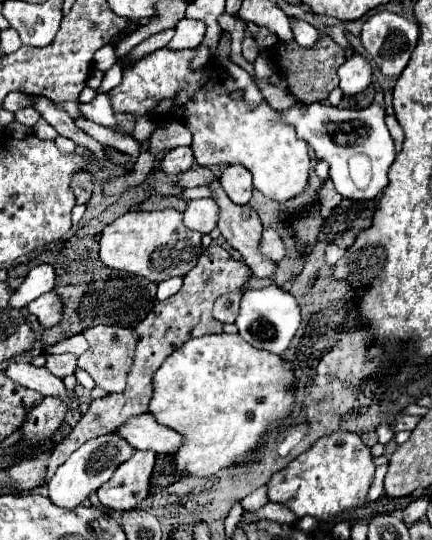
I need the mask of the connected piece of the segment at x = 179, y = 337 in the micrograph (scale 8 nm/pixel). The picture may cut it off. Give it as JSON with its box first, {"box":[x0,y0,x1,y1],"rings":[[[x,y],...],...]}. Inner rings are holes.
{"box":[43,244,251,484],"rings":[[[217,244],[209,246],[201,254],[197,266],[193,270],[189,270],[189,274],[185,274],[183,288],[175,296],[171,296],[163,302],[157,302],[157,306],[147,314],[147,318],[135,326],[135,334],[137,334],[139,342],[135,348],[133,366],[127,374],[127,388],[121,394],[107,394],[105,398],[93,400],[89,404],[89,410],[83,414],[83,418],[77,422],[77,426],[71,430],[71,434],[53,448],[49,462],[47,462],[47,474],[45,474],[43,484],[49,482],[49,478],[57,470],[57,466],[61,466],[71,456],[71,452],[75,452],[81,444],[85,444],[87,440],[91,440],[95,436],[115,432],[117,426],[121,426],[121,422],[129,420],[131,416],[149,412],[149,398],[153,398],[153,374],[159,370],[163,360],[175,350],[175,346],[183,346],[187,340],[191,340],[195,336],[221,334],[223,324],[211,316],[213,302],[223,294],[231,294],[231,292],[245,294],[249,278],[251,278],[249,266],[235,260],[221,246],[217,246]]]}

